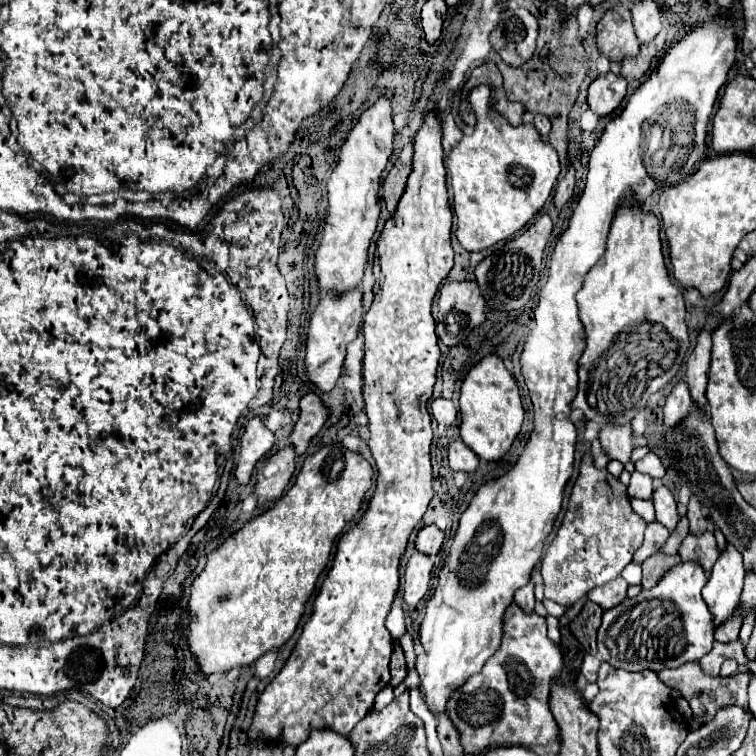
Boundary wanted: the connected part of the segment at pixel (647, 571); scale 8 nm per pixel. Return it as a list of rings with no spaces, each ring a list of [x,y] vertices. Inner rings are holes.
[[[656,552],[654,556],[650,556],[644,564],[642,564],[642,570],[644,570],[644,580],[642,580],[642,586],[648,590],[648,588],[654,588],[668,570],[672,570],[674,566],[678,566],[682,560],[678,554],[664,554],[664,552]]]

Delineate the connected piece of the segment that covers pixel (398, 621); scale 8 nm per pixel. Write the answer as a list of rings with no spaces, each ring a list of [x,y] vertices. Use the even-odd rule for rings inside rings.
[[[396,600],[388,618],[386,618],[386,628],[392,634],[394,642],[400,642],[400,638],[406,634],[406,626],[404,626],[404,610],[402,604]]]

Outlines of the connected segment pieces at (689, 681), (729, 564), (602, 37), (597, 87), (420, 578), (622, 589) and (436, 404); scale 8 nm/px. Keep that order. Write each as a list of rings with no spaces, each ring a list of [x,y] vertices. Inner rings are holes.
[[[688,662],[684,666],[680,666],[680,668],[664,668],[660,670],[658,678],[668,688],[678,690],[690,702],[690,708],[694,710],[694,716],[698,720],[702,720],[702,722],[710,722],[718,708],[724,708],[724,706],[730,706],[730,704],[738,704],[742,708],[748,708],[748,696],[746,696],[746,688],[748,688],[748,680],[750,680],[748,670],[738,672],[736,676],[730,676],[730,678],[722,678],[722,676],[720,678],[710,678],[710,676],[702,674],[698,662]]]
[[[728,544],[726,552],[714,564],[710,580],[702,590],[702,598],[714,616],[714,628],[732,618],[740,602],[744,576],[746,572],[742,566],[742,554]]]
[[[616,4],[606,10],[596,26],[596,44],[610,60],[620,62],[626,56],[636,56],[640,42],[636,38],[630,10],[624,4]]]
[[[614,72],[598,76],[588,86],[588,106],[598,116],[612,114],[626,96],[626,78]]]
[[[412,554],[404,568],[404,602],[414,608],[430,588],[430,574],[432,574],[432,560],[426,554]]]
[[[614,578],[612,582],[606,582],[604,586],[596,586],[596,590],[588,592],[588,598],[596,602],[602,610],[610,610],[626,600],[626,588],[628,584],[624,578]]]
[[[436,398],[430,408],[432,408],[432,416],[438,422],[438,426],[450,426],[450,424],[454,424],[458,412],[456,412],[456,406],[452,404],[452,400]]]

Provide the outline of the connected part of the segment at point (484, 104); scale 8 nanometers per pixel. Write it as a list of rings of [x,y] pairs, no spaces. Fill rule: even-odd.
[[[480,84],[470,90],[468,102],[476,114],[476,126],[464,134],[446,158],[454,192],[456,238],[468,252],[480,252],[522,230],[550,198],[560,174],[556,150],[542,140],[534,124],[512,126],[498,110],[492,110],[490,88]]]

